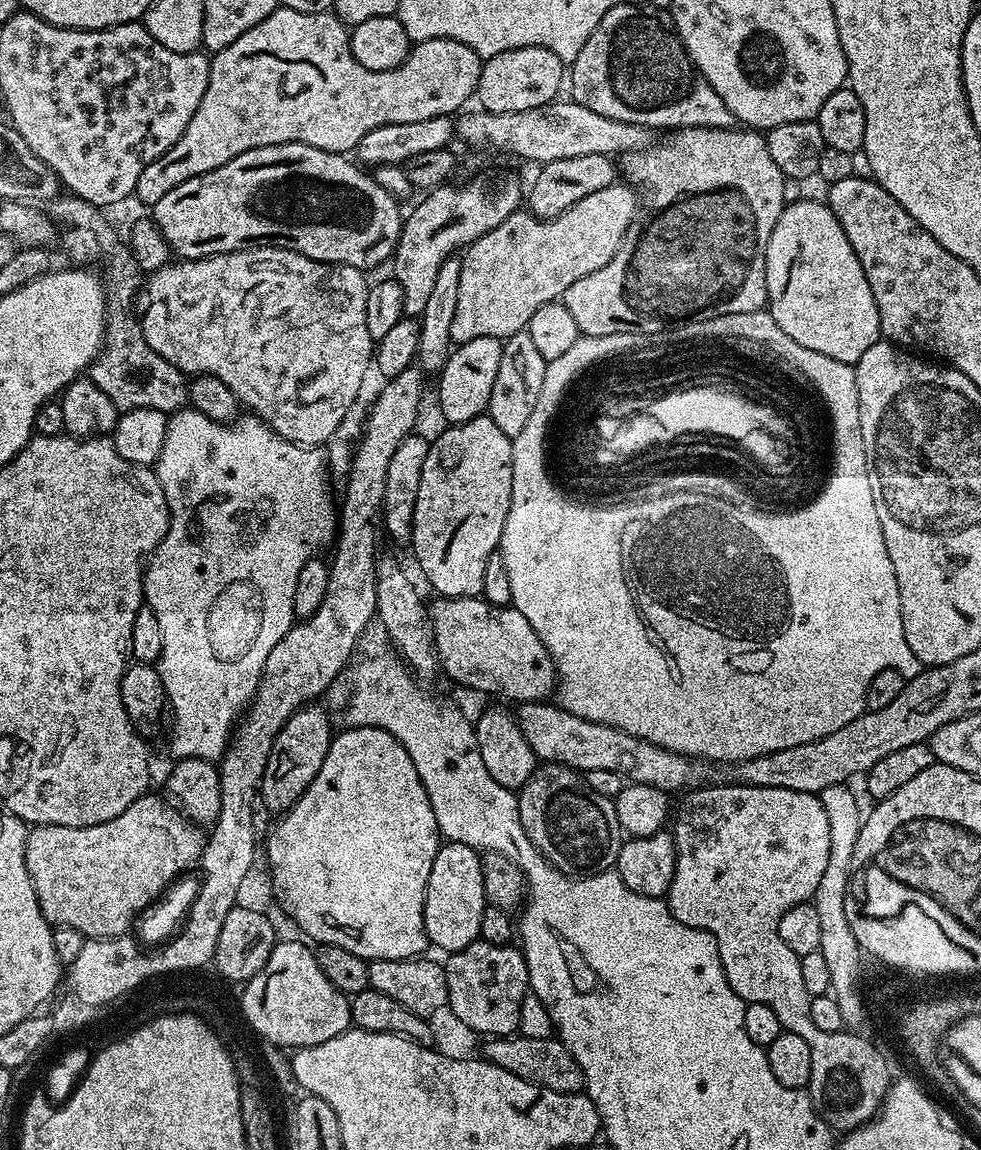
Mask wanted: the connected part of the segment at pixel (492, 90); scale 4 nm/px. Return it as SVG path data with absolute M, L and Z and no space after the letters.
M526 46L525 48L506 50L502 54L494 54L481 63L475 99L480 100L479 107L485 112L514 114L518 110L534 110L543 104L553 103L561 95L560 87L563 84L565 87L566 65L558 58L558 54L554 54L554 50L546 50L538 46Z

